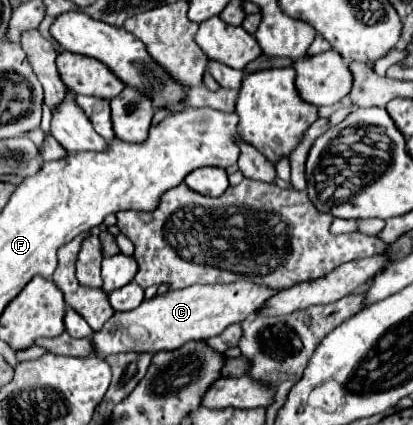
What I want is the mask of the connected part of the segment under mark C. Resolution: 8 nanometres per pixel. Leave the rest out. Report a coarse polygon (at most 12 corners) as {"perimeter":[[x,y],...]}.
{"perimeter":[[192,285],[118,311],[94,355],[174,351],[242,323],[276,291]]}

